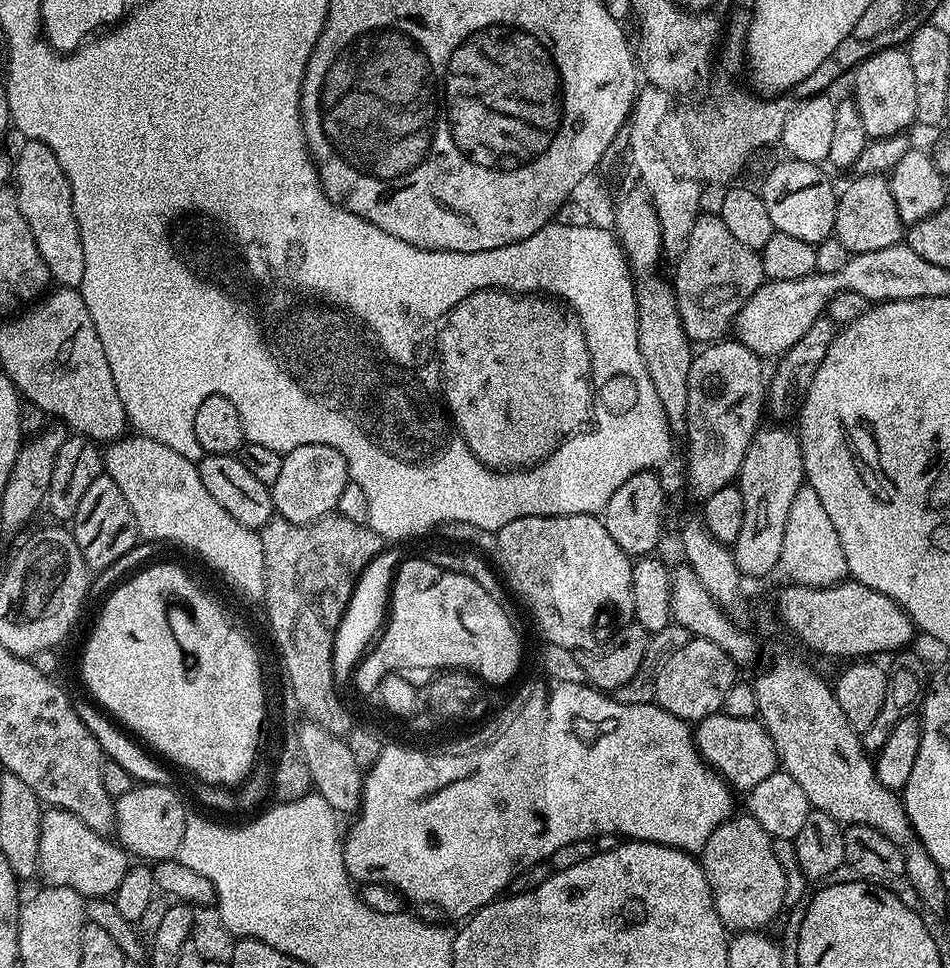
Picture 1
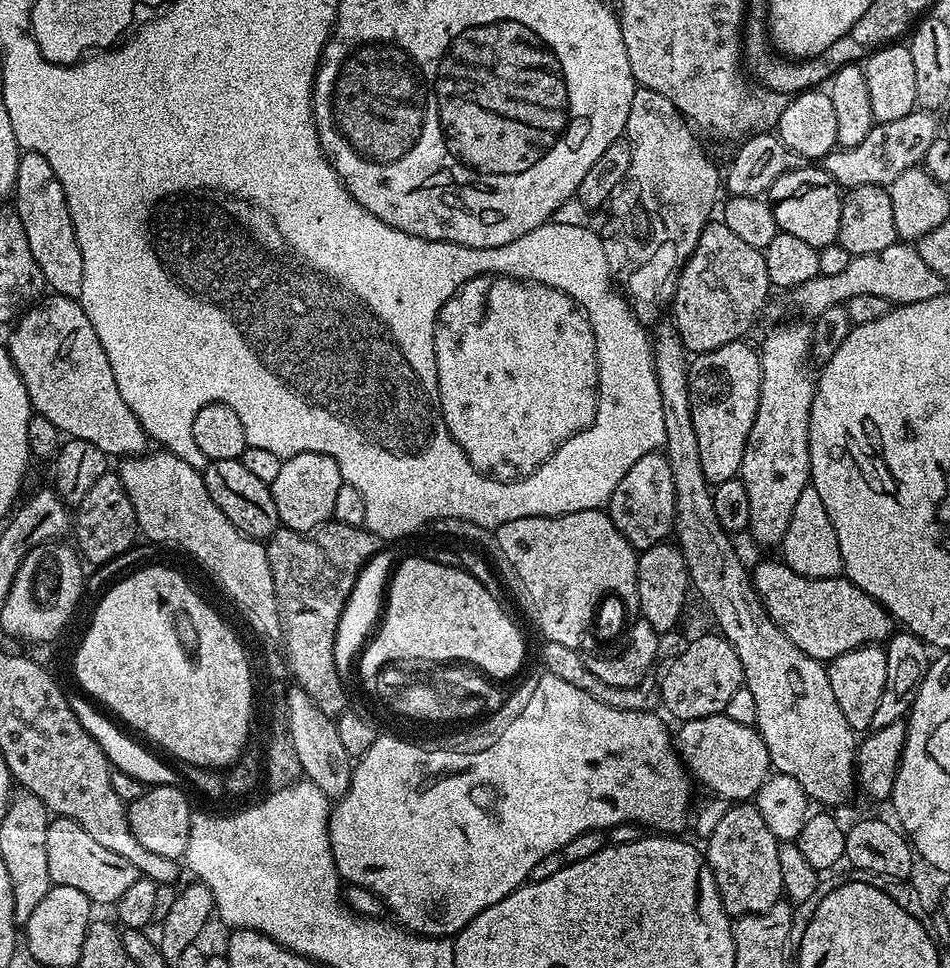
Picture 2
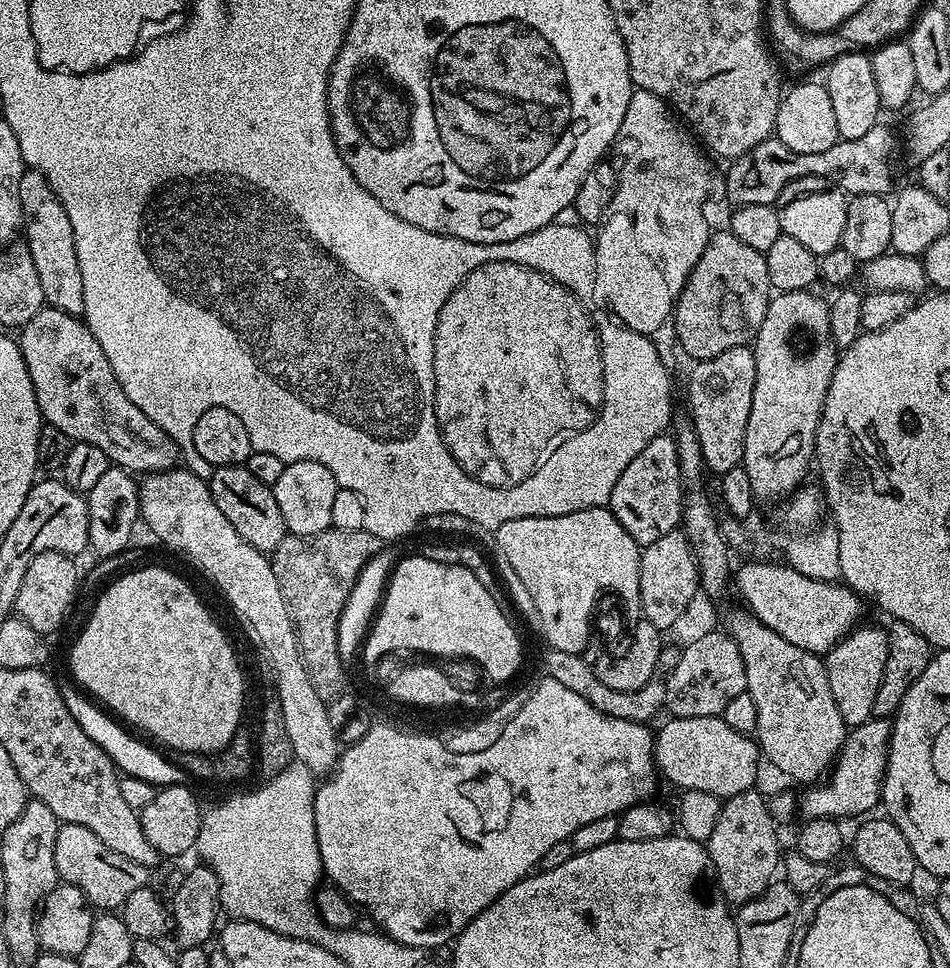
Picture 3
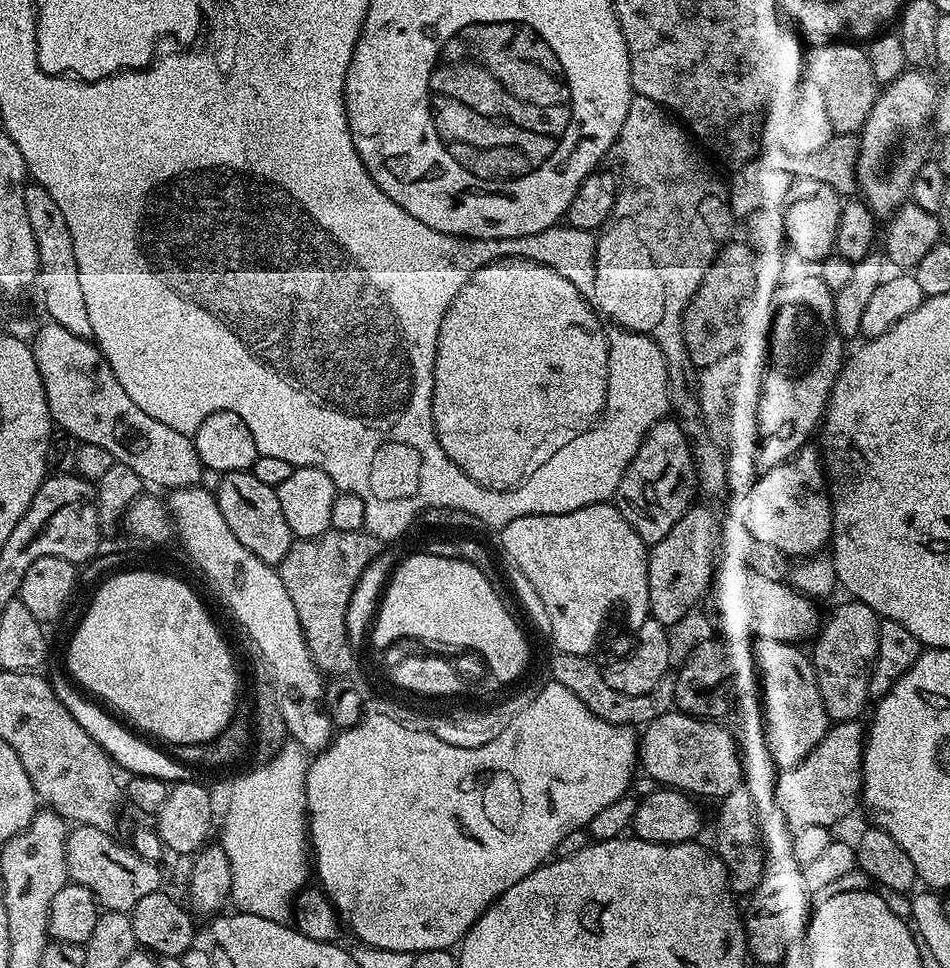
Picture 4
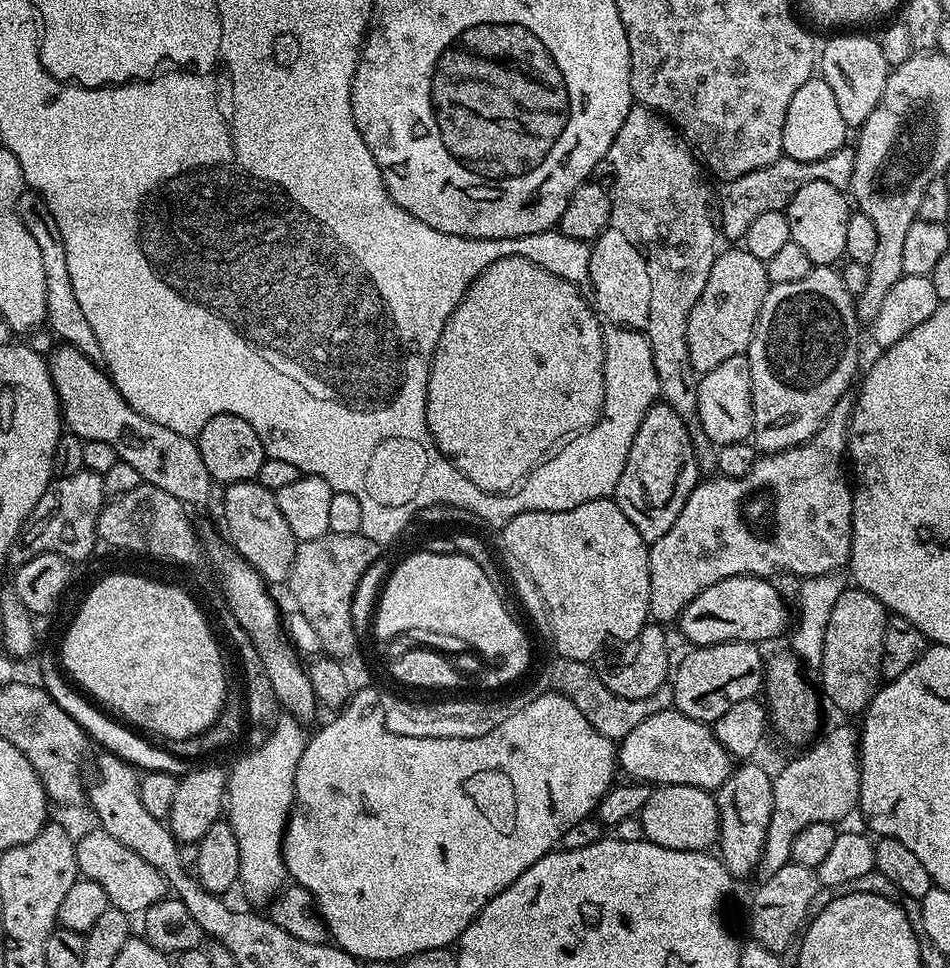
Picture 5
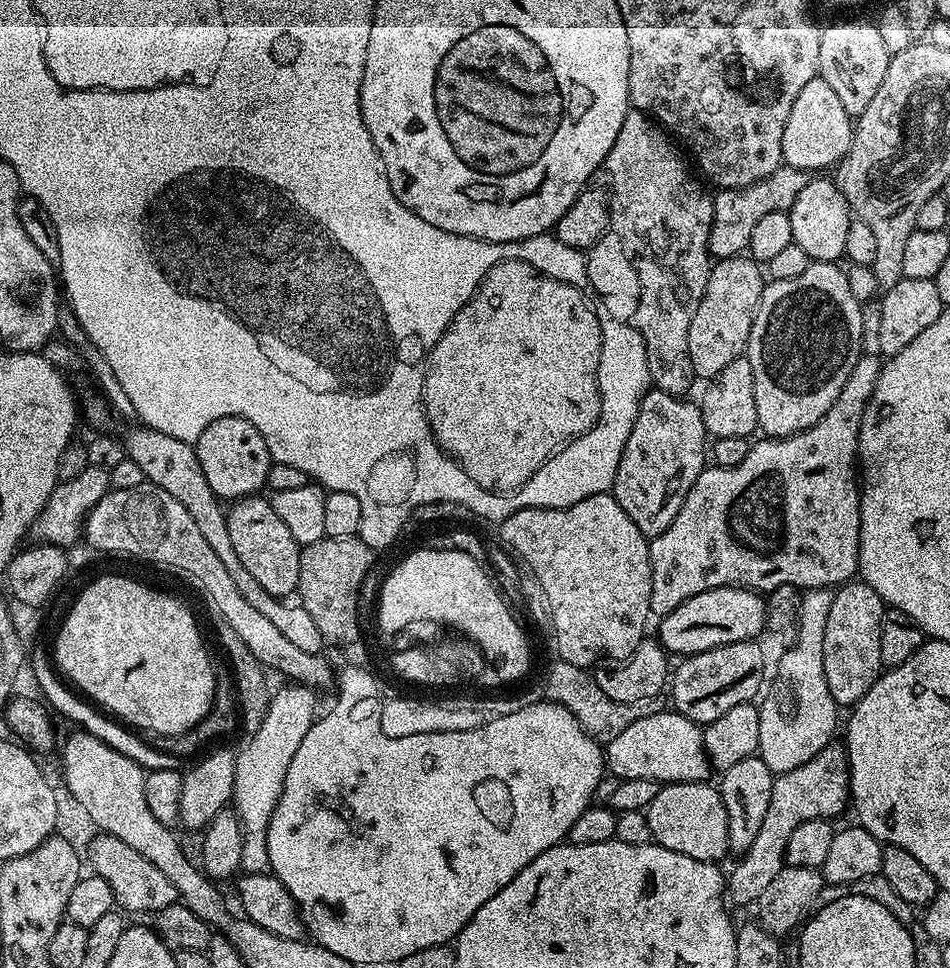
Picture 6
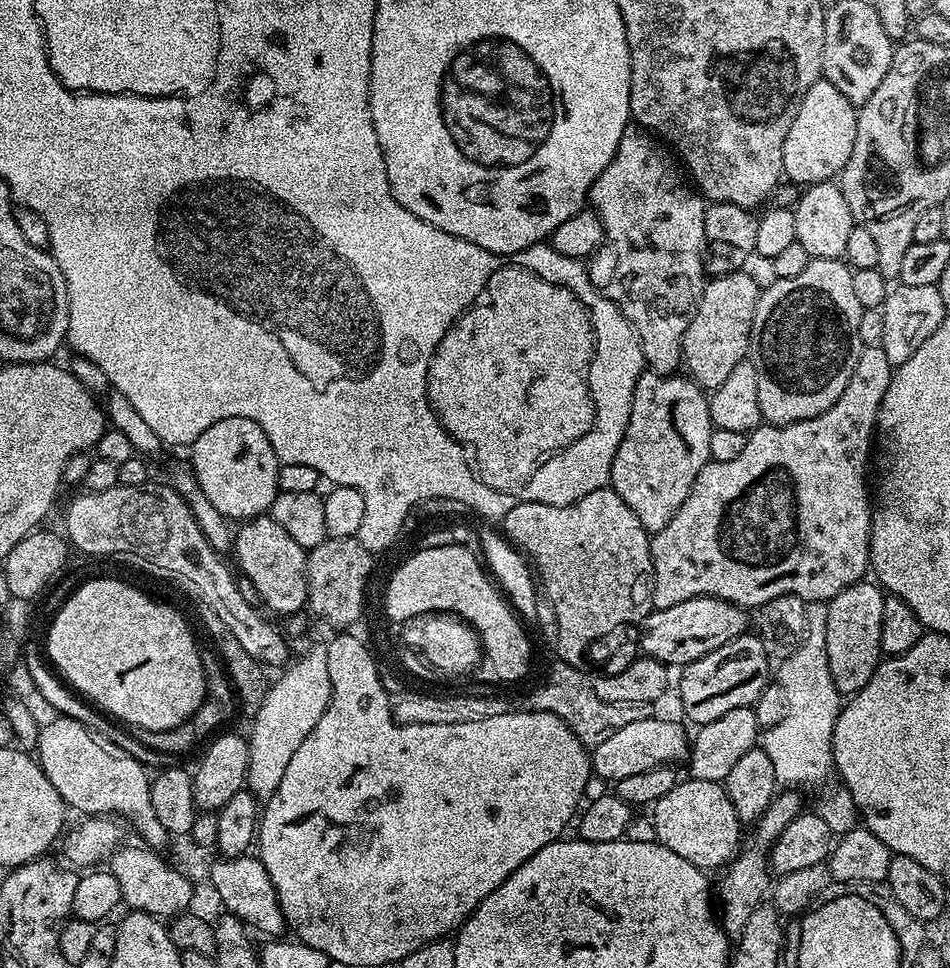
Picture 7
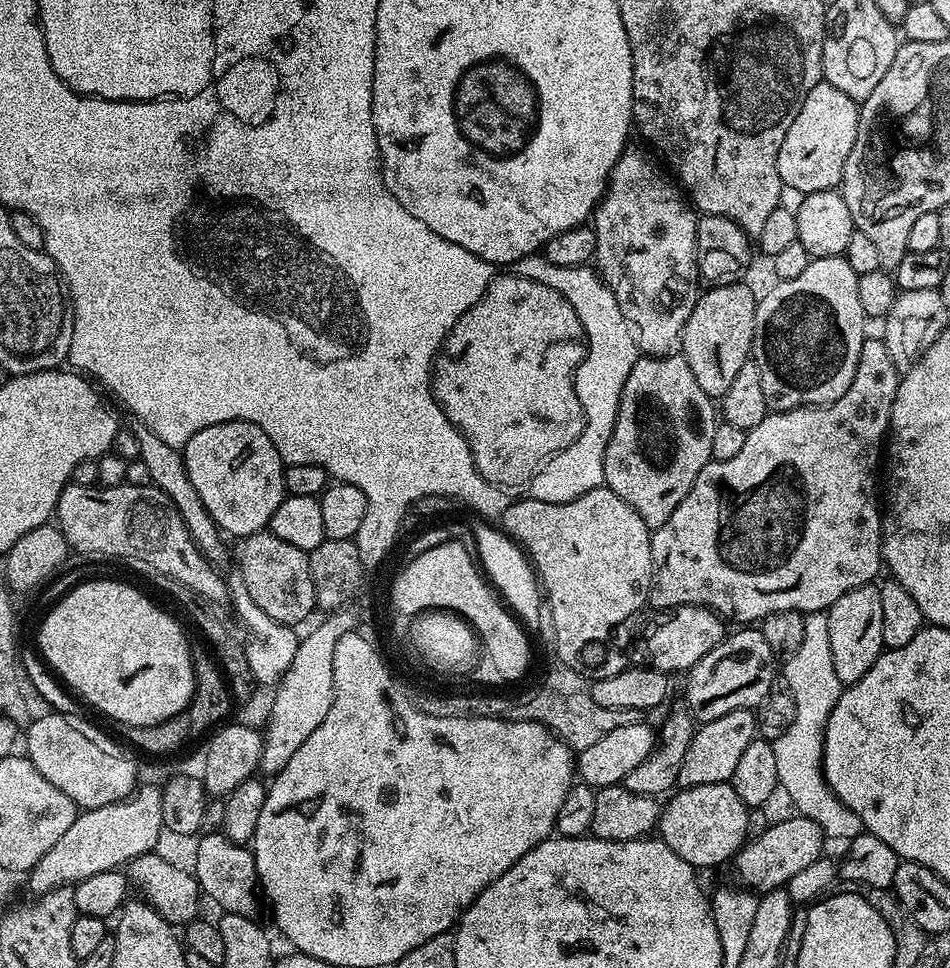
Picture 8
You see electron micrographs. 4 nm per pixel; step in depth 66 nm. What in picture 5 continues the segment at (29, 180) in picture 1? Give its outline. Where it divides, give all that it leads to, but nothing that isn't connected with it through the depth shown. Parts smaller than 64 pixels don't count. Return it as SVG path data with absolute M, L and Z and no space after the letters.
M26 190L20 195L20 217L26 230L30 230L34 242L38 242L38 250L42 250L42 266L46 266L47 327L57 341L86 354L90 362L103 365L102 346L98 346L98 337L90 327L90 322L86 322L86 314L82 314L78 298L74 298L74 286L70 286L70 270L66 270L66 246L62 242L62 234L58 234L58 222L54 222L54 214L50 214L50 206L46 206L39 192Z

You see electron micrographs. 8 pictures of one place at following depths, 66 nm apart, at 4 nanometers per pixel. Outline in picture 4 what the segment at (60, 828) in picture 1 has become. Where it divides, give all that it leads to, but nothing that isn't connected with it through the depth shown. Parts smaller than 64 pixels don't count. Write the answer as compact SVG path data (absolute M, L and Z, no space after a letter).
M81 824L68 833L66 866L73 884L86 886L96 895L99 907L110 912L131 913L132 908L146 894L161 891L160 872L151 860L142 858L127 843L119 844L107 832Z

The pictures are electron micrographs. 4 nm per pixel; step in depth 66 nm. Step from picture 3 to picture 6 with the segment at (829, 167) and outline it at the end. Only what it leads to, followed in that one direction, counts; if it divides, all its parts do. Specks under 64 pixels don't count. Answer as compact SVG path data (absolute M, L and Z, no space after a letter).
M784 164L774 174L762 178L745 188L721 188L712 196L712 225L708 239L709 257L726 260L748 251L750 233L754 225L771 212L787 212L794 206L794 198L802 194L802 189L809 182L809 173L801 168Z

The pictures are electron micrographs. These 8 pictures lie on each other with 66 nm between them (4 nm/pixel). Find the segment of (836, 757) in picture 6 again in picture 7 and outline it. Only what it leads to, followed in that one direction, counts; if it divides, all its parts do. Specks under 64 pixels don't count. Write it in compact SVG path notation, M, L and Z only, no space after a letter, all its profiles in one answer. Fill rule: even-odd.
M784 790L773 799L771 806L761 815L755 825L756 837L752 840L752 845L745 847L737 855L731 864L727 865L724 877L720 880L720 900L718 896L718 919L720 927L724 930L724 935L729 938L738 938L742 930L746 930L746 921L754 910L765 903L770 892L770 853L772 845L777 838L790 826L794 817L799 816L802 811L800 805L801 793L796 790ZM748 848L748 849L747 849ZM728 872L728 873L727 873Z

